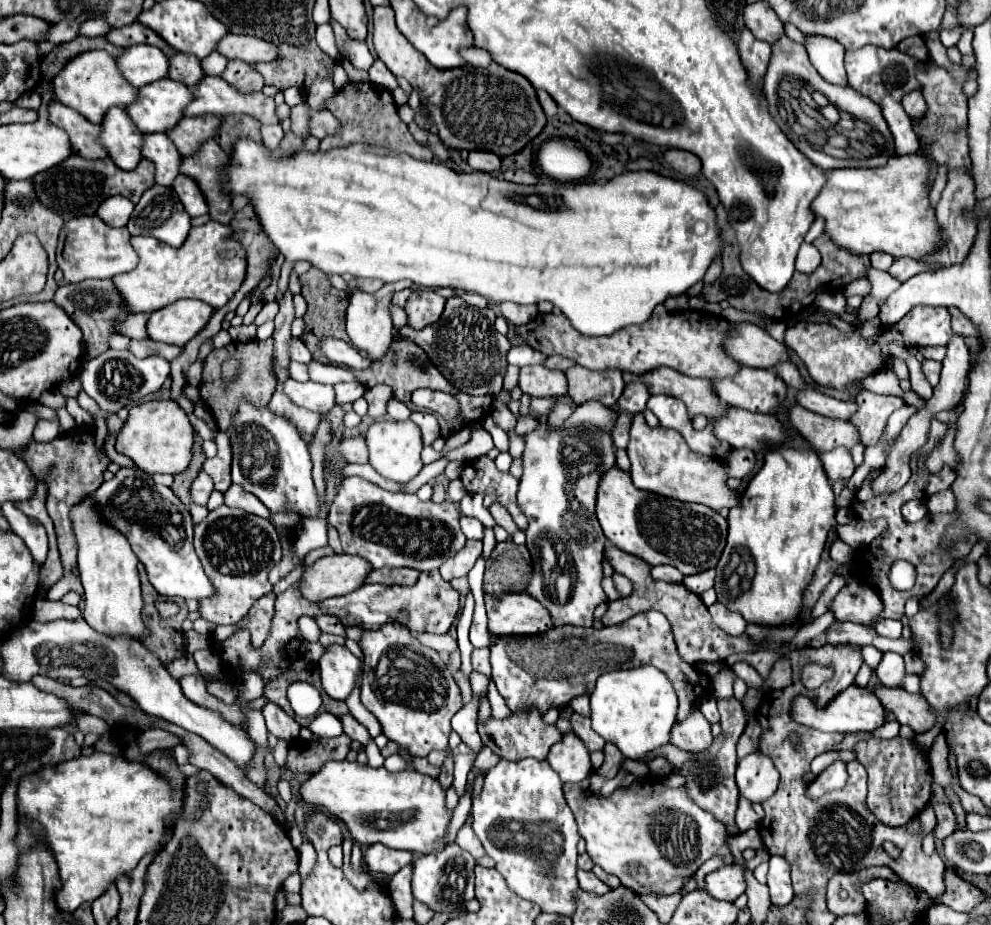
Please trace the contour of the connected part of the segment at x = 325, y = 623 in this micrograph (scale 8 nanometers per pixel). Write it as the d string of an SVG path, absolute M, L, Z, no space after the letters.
M320 615L320 617L314 617L314 621L318 623L320 631L344 637L344 625L342 625L342 623L338 623L338 619L336 619L336 617L330 617L330 615Z

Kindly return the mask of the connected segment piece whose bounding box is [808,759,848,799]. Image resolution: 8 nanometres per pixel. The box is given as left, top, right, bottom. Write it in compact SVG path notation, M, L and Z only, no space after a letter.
M834 761L828 769L824 769L816 779L814 783L810 785L810 795L818 799L818 795L824 795L826 791L834 791L834 789L840 789L844 787L848 779L848 773L846 773L846 763L844 761Z

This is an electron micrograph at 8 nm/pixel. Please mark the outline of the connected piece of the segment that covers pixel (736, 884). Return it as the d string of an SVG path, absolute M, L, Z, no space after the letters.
M738 863L720 867L706 875L706 891L724 901L736 901L746 891L746 879L744 879L744 867Z

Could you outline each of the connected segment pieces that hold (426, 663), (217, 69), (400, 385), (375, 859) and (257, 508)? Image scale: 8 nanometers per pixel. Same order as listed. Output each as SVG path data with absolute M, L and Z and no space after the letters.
M398 621L384 623L376 631L364 629L358 645L364 653L362 703L370 713L376 715L376 719L382 725L384 735L390 741L398 743L400 747L408 749L414 757L426 757L430 751L444 751L448 747L448 737L452 731L450 719L458 709L462 709L462 695L446 663L440 659L440 655L434 649L424 647L412 635L412 631Z
M212 51L212 55L208 55L202 61L202 67L204 67L206 75L220 75L226 69L226 63L228 63L228 59L224 55L220 55L218 51Z
M396 337L392 341L392 347L388 351L388 357L384 357L382 361L376 361L374 365L370 365L368 369L364 371L356 371L356 377L360 379L360 383L364 387L374 387L378 383L386 383L392 387L394 391L394 397L398 397L400 401L404 401L412 411L414 411L414 405L410 401L410 395L414 389L420 389L420 387L430 387L430 389L440 389L444 393L450 393L450 395L460 395L460 391L456 387L452 387L444 377L442 373L430 363L430 359L424 355L424 351L420 347L416 347L416 343L408 341L408 339L400 339Z
M376 843L364 851L364 861L370 871L394 875L394 873L398 873L400 867L404 867L406 863L412 861L412 853L410 851L396 851L396 849Z
M230 485L228 493L224 493L224 497L226 497L226 505L228 505L228 507L238 507L238 509L242 509L242 511L246 511L246 513L252 513L252 515L258 515L258 517L264 517L264 519L272 521L272 519L270 519L272 513L264 507L264 503L262 503L258 497L246 493L242 487Z

